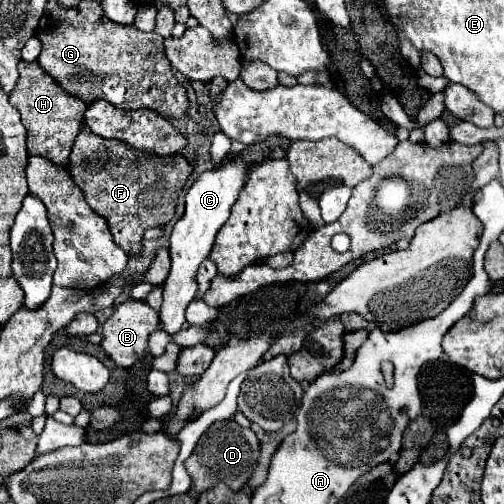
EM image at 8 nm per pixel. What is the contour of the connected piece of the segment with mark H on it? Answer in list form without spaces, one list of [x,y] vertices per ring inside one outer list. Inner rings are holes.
[[[20,61],[20,79],[10,93],[10,103],[20,111],[22,123],[28,131],[28,153],[44,155],[58,165],[66,165],[72,143],[82,129],[86,103],[80,97],[68,95],[56,81],[40,67],[38,61]]]

